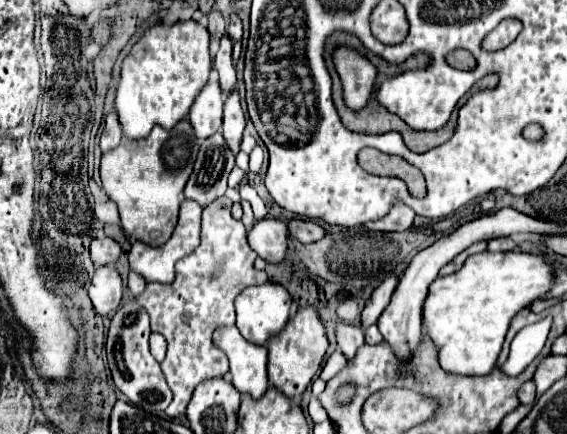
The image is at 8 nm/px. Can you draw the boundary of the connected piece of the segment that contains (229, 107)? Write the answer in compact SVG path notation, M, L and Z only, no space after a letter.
M234 90L224 104L224 140L228 148L234 152L234 156L240 152L240 142L242 142L242 132L246 128L244 112L240 106L238 90Z

